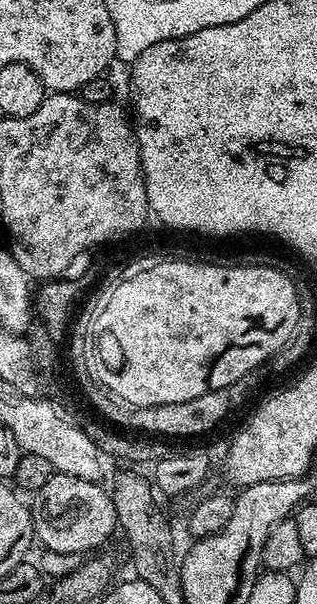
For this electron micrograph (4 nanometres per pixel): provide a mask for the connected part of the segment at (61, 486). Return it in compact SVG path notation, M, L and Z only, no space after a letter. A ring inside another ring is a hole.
M54 473L51 481L40 489L41 504L31 511L36 542L42 543L44 550L54 550L55 553L80 556L81 551L96 552L93 550L103 546L117 527L117 514L110 492L103 488L79 477Z

